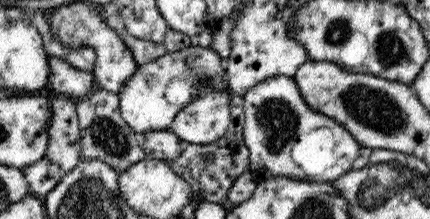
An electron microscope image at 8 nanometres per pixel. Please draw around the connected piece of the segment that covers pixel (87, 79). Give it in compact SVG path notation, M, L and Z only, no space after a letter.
M49 53L46 54L48 54L50 59L53 59L52 64L49 66L51 74L49 75L48 84L52 85L54 91L60 91L62 95L72 97L73 99L80 99L86 93L90 93L90 89L93 86L92 81L94 81L93 74L75 68L68 62L62 61L62 59L52 58Z

